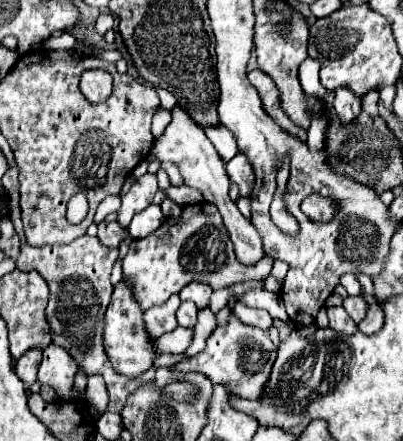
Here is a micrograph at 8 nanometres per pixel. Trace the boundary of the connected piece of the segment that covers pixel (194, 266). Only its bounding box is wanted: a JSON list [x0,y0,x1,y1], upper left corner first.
[122,203,272,311]

